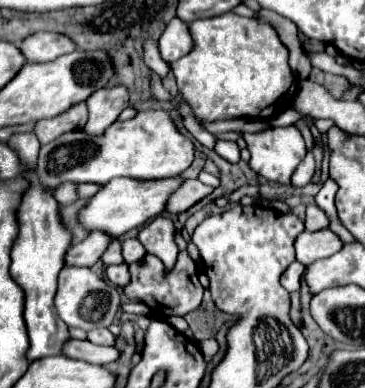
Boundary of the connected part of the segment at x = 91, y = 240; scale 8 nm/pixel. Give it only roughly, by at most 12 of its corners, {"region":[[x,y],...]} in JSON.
{"region":[[92,232],[84,242],[74,244],[66,264],[94,266],[110,238]]}

